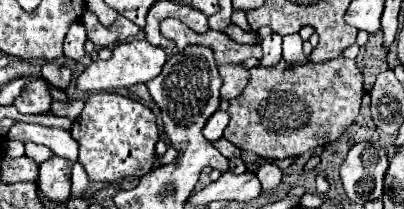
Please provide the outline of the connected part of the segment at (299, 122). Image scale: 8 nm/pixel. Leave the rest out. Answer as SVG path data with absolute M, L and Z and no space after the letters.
M344 56L304 66L290 66L281 60L275 66L253 67L244 92L230 100L230 124L224 138L240 150L272 160L306 154L342 136L356 120L362 96L364 76L356 62Z

